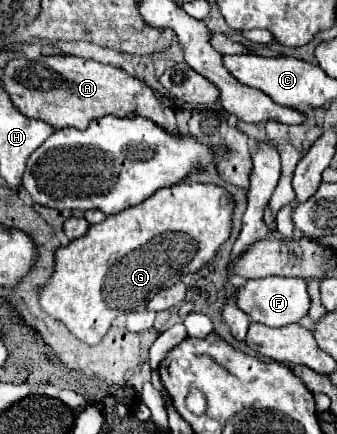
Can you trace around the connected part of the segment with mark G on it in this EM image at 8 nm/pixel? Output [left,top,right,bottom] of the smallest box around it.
[39,183,235,345]

